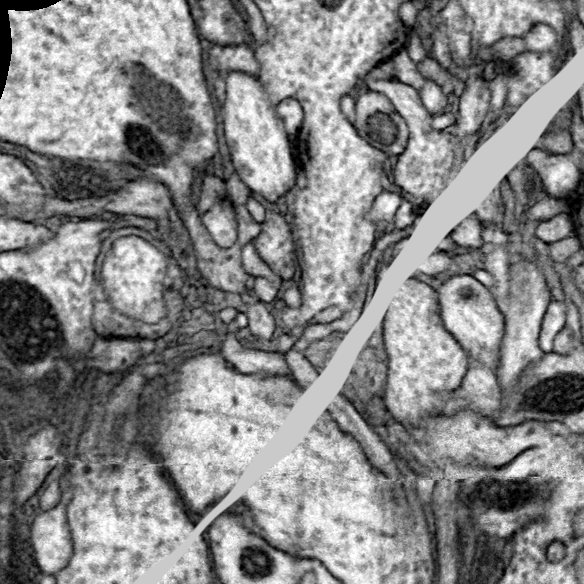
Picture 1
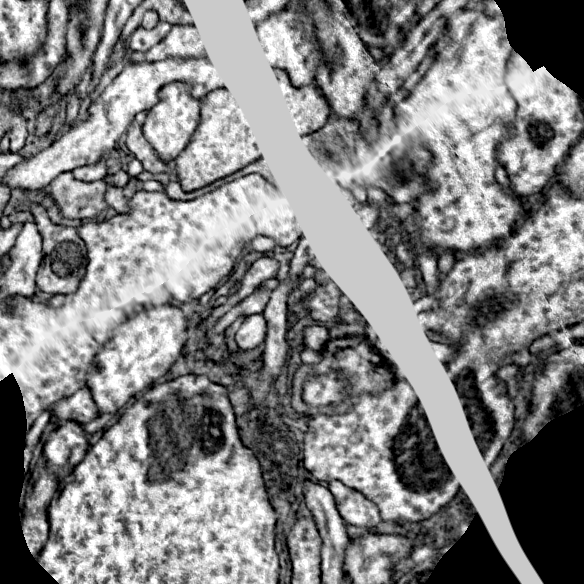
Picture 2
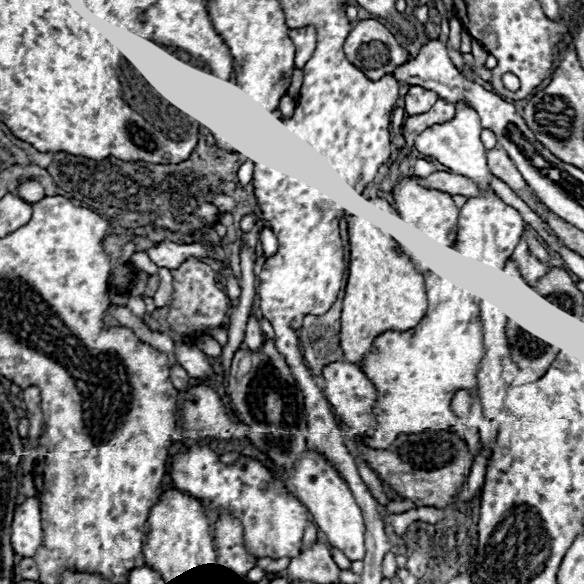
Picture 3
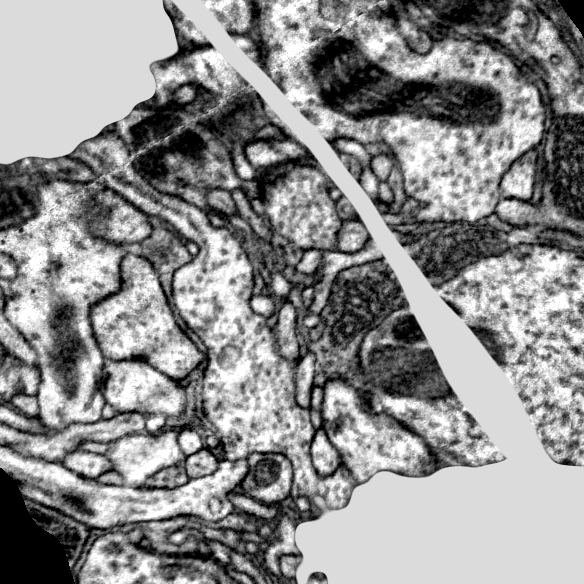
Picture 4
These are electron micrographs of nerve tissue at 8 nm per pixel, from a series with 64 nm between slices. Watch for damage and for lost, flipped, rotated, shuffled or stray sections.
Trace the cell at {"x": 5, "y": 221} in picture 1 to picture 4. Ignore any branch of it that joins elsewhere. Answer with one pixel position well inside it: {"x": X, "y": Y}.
{"x": 518, "y": 180}

